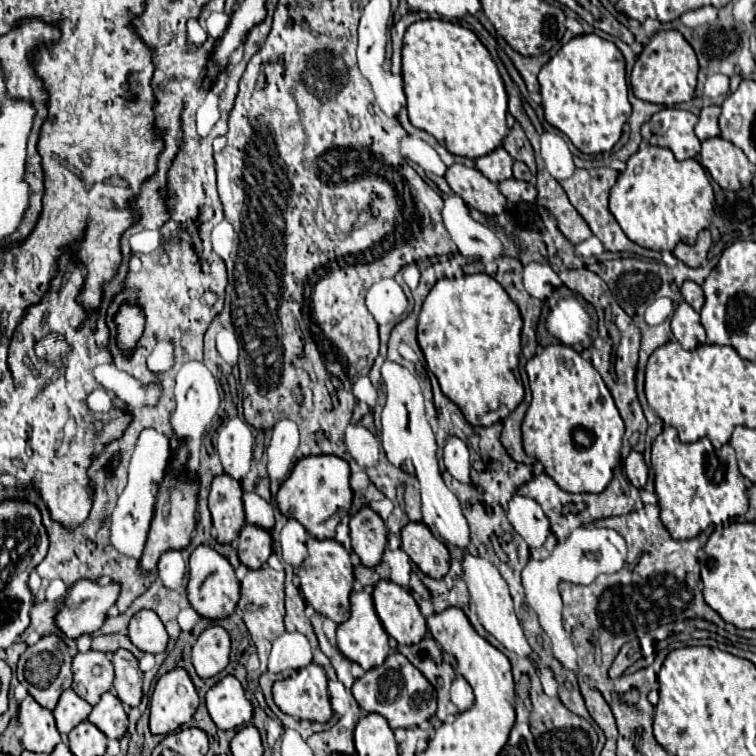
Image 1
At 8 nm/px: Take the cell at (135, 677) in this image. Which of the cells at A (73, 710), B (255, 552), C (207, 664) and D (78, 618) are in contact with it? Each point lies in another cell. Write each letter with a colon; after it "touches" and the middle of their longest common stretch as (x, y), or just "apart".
A: apart
B: apart
C: apart
D: apart

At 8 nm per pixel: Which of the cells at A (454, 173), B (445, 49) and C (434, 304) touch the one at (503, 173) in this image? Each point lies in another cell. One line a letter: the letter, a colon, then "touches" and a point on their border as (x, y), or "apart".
A: touches (485, 176)
B: touches (488, 153)
C: apart

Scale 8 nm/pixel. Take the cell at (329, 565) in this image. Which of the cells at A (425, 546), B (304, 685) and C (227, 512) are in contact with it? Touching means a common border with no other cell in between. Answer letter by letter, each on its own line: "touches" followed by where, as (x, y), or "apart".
A: apart
B: apart
C: apart

